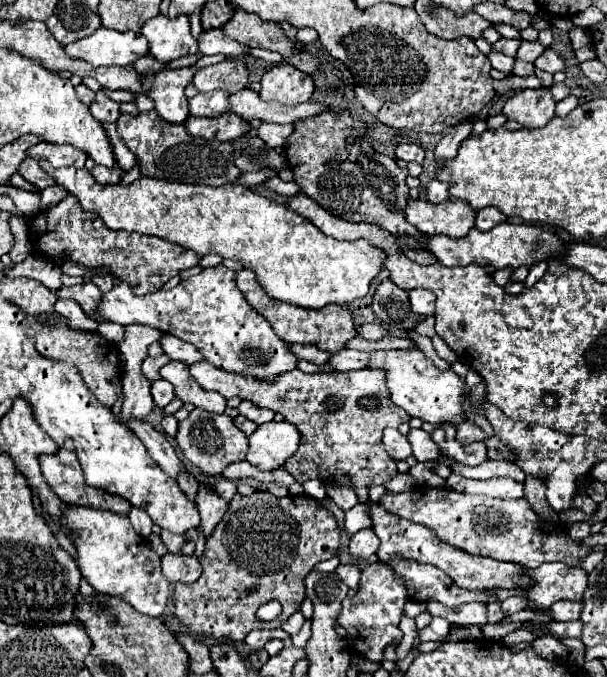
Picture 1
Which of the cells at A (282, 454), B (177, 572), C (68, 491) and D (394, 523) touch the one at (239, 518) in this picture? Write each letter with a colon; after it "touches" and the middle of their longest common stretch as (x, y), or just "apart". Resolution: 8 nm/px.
A: apart
B: touches (193, 581)
C: apart
D: apart

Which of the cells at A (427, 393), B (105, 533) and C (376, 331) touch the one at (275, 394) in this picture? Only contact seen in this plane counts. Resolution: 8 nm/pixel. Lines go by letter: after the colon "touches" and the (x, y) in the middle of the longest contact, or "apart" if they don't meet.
A: touches (388, 390)
B: apart
C: apart

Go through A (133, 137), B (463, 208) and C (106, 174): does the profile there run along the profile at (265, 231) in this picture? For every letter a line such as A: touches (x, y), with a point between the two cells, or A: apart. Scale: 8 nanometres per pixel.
A: touches (186, 182)
B: apart
C: touches (102, 182)

